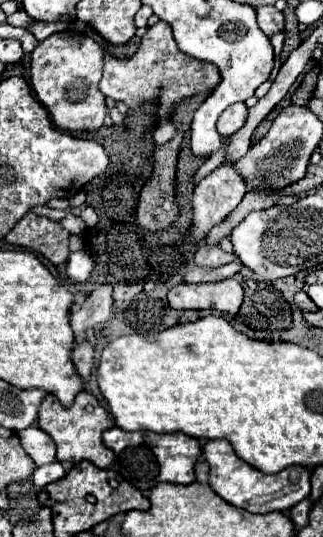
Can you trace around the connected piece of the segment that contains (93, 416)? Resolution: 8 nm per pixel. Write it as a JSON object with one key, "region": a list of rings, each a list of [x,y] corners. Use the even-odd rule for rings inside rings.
{"region":[[[80,392],[70,408],[62,408],[60,402],[52,394],[46,394],[46,398],[40,404],[40,412],[38,412],[38,426],[46,434],[50,434],[52,440],[56,442],[58,462],[78,464],[82,460],[90,460],[98,468],[108,468],[114,460],[114,452],[102,444],[102,432],[114,426],[112,414],[90,392]]]}

